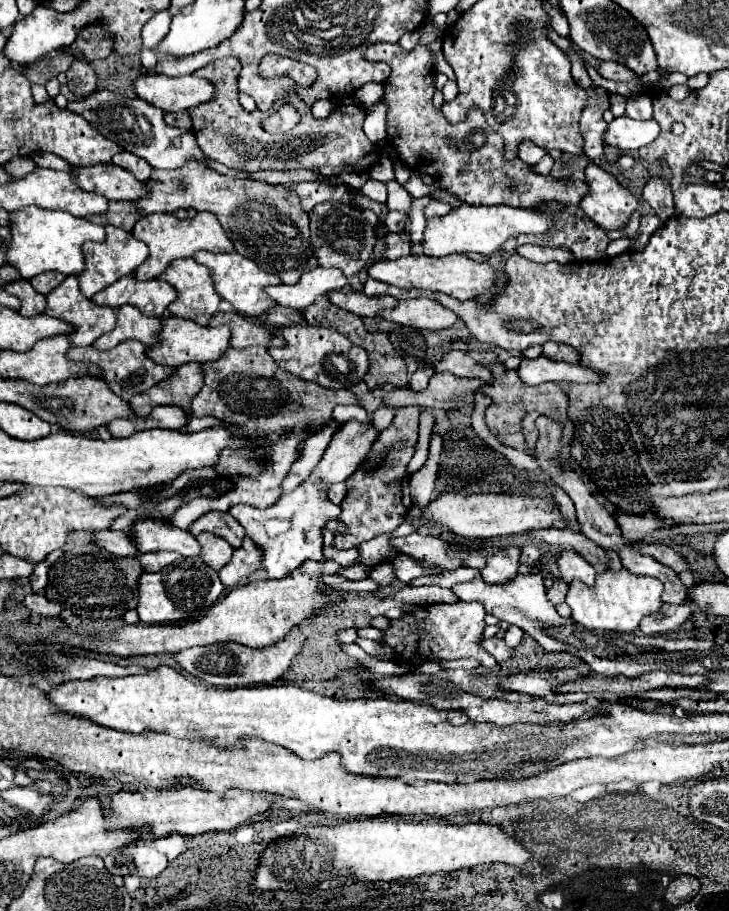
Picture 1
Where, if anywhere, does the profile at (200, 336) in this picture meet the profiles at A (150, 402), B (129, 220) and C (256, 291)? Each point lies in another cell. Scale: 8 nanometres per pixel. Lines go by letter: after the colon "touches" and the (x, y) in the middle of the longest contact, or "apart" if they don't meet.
A: touches (188, 362)
B: apart
C: apart

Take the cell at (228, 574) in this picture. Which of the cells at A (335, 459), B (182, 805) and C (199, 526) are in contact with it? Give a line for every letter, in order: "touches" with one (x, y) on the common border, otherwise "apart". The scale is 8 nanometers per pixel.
A: touches (259, 547)
B: apart
C: touches (241, 543)

